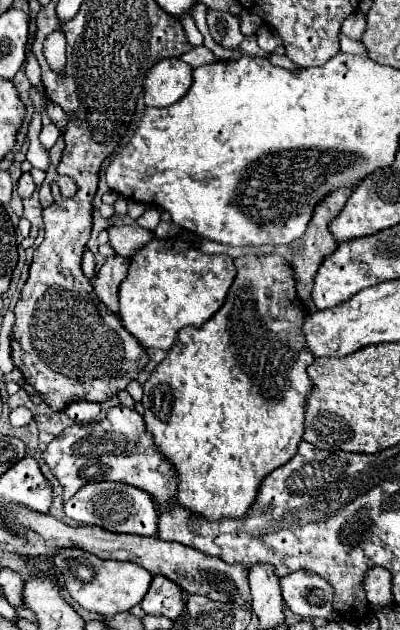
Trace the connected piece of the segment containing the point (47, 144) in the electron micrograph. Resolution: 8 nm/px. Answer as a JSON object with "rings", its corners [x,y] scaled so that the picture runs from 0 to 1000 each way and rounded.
{"rings":[[[125,195],[125,198],[115,198],[115,202],[105,202],[105,211],[100,211],[100,227],[105,227],[105,233],[110,237],[125,237],[135,227],[140,227],[140,221],[145,221],[145,205]]]}

